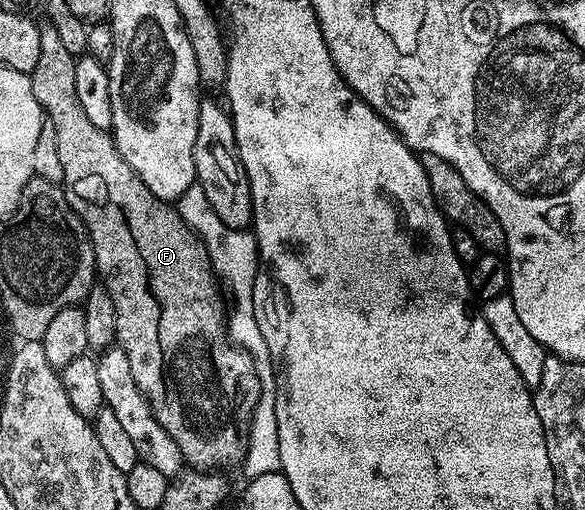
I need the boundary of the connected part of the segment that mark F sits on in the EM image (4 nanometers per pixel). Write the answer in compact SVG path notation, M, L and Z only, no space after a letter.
M43 24L39 26L39 35L41 36L41 56L37 56L37 68L33 68L29 75L33 96L37 96L37 104L41 104L46 121L51 122L53 129L57 132L57 152L61 155L62 185L66 190L67 203L71 205L73 212L87 228L87 236L91 240L91 247L95 253L95 269L108 296L113 300L113 308L117 308L118 349L123 350L125 356L129 356L129 368L133 368L133 380L137 380L137 388L141 388L149 408L155 413L157 424L161 424L161 428L165 428L165 432L169 432L169 436L173 436L177 448L181 448L183 461L192 471L226 472L225 470L230 466L242 467L243 458L246 457L247 449L250 448L251 422L254 420L255 409L259 404L263 383L250 351L236 348L229 337L229 330L225 325L225 312L223 316L223 298L219 295L220 283L213 273L203 241L199 239L194 230L187 227L185 220L181 220L178 209L172 203L155 198L153 192L149 192L149 188L145 188L141 176L137 176L137 172L133 172L133 168L129 168L129 164L115 147L115 140L110 133L101 128L93 128L93 123L89 121L77 98L74 71L77 58L70 55L68 49L61 44L61 39L57 36L57 29L53 25Z

